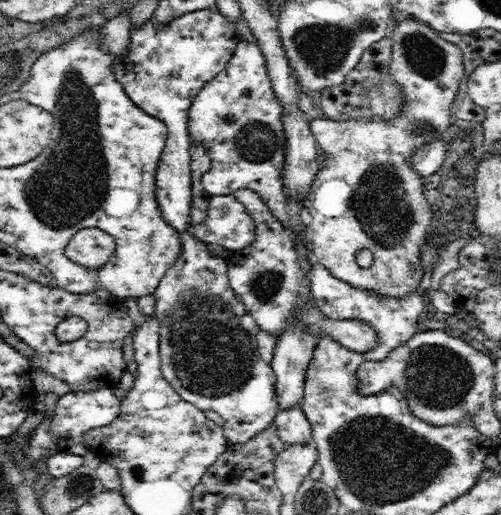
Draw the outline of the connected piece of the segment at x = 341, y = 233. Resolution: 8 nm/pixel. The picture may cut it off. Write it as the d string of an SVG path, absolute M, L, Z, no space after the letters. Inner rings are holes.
M406 19L404 21L398 21L395 24L393 31L392 50L390 53L389 75L397 85L401 88L404 96L404 110L400 116L396 116L392 122L383 120L378 116L372 116L372 118L356 118L356 120L350 120L348 122L339 122L330 119L312 120L309 124L310 131L316 138L317 145L325 152L325 166L320 170L315 179L313 180L310 190L307 192L307 197L303 201L304 208L306 209L306 218L308 219L308 225L310 228L310 240L312 248L312 257L320 264L323 264L330 275L352 285L359 289L366 289L368 291L374 291L374 293L380 293L380 295L386 295L387 297L401 297L409 292L416 291L420 284L420 280L423 277L423 268L420 265L421 248L426 244L427 236L431 230L430 224L432 224L432 210L430 204L424 195L424 184L422 183L422 177L418 172L415 172L409 164L409 159L414 150L418 150L420 146L432 143L436 140L441 140L441 137L447 132L447 129L454 124L454 120L451 117L451 107L456 99L456 93L458 92L461 78L464 74L463 56L462 50L456 44L448 42L442 35L438 35L438 31L435 31L432 27L426 25L422 21L416 19ZM368 249L372 251L373 262L366 268L362 269L356 262L356 253L358 250Z

